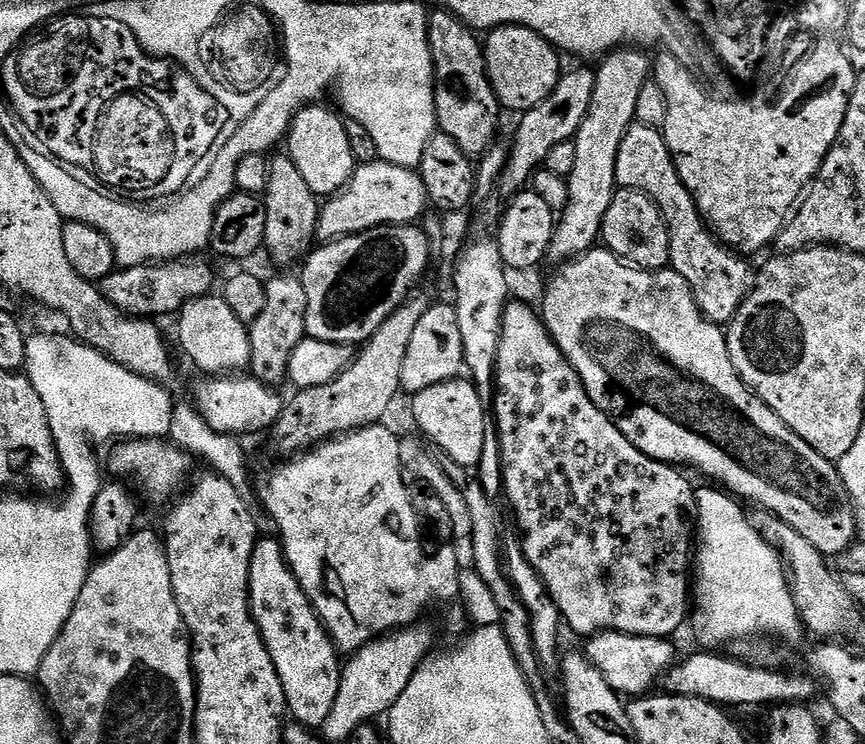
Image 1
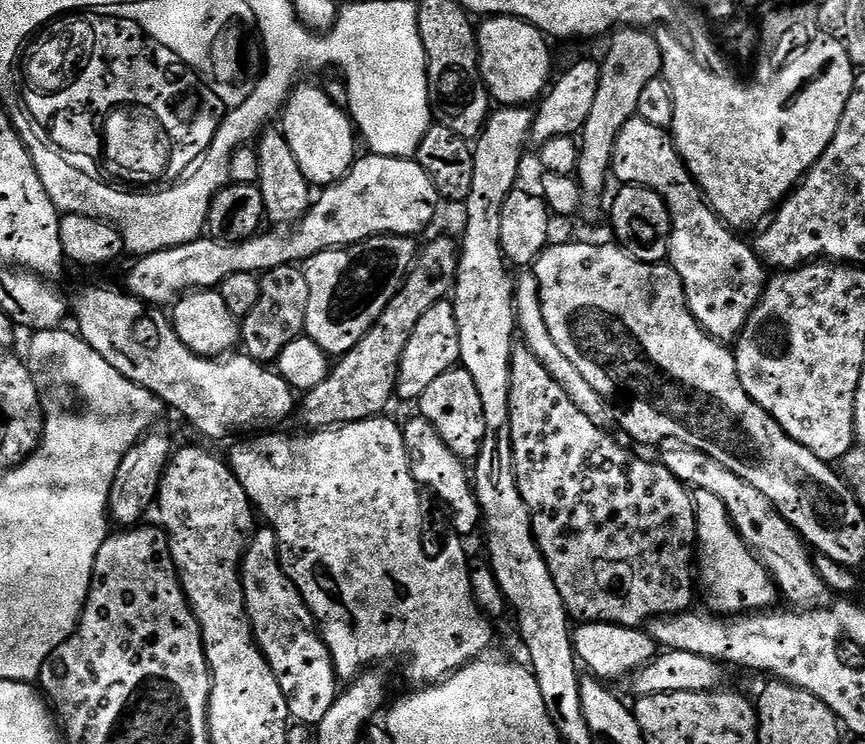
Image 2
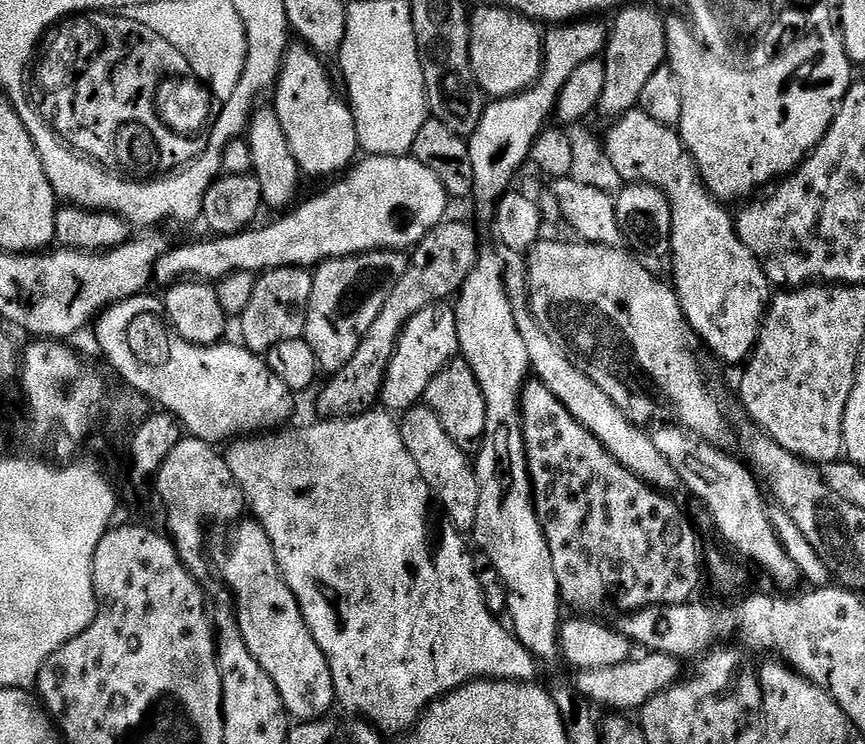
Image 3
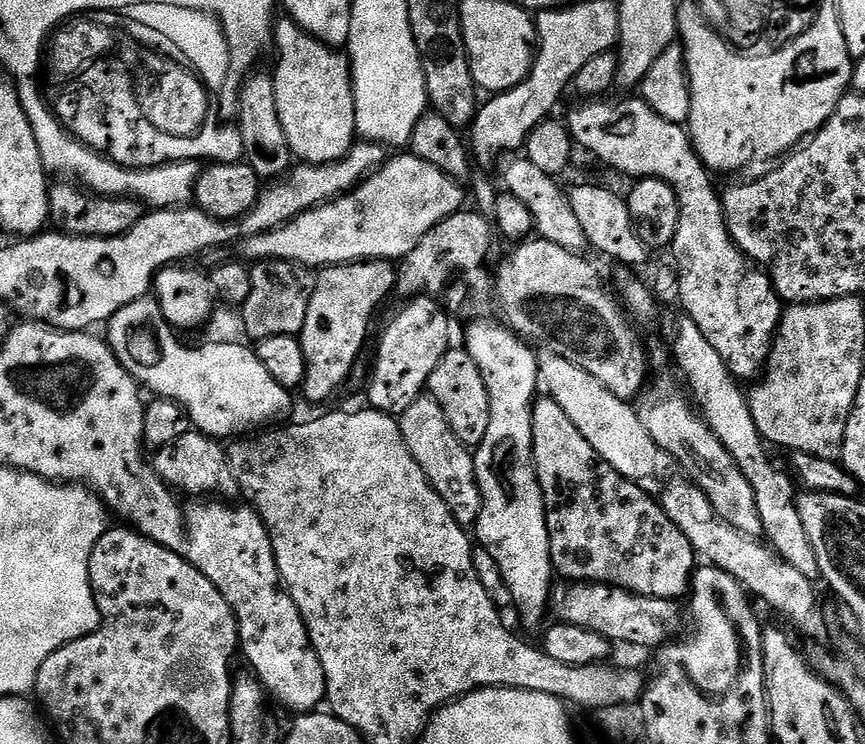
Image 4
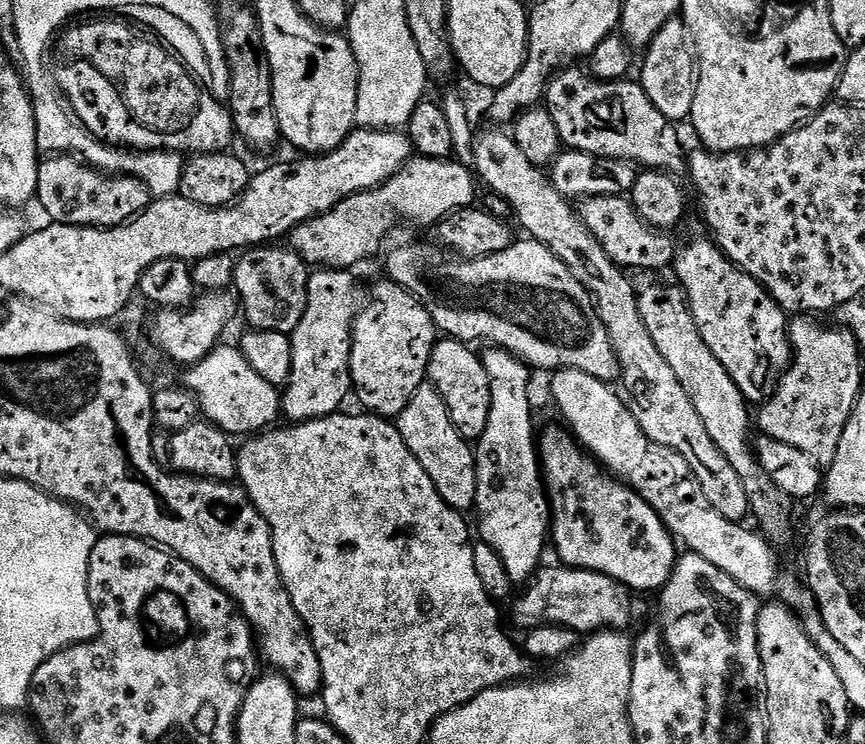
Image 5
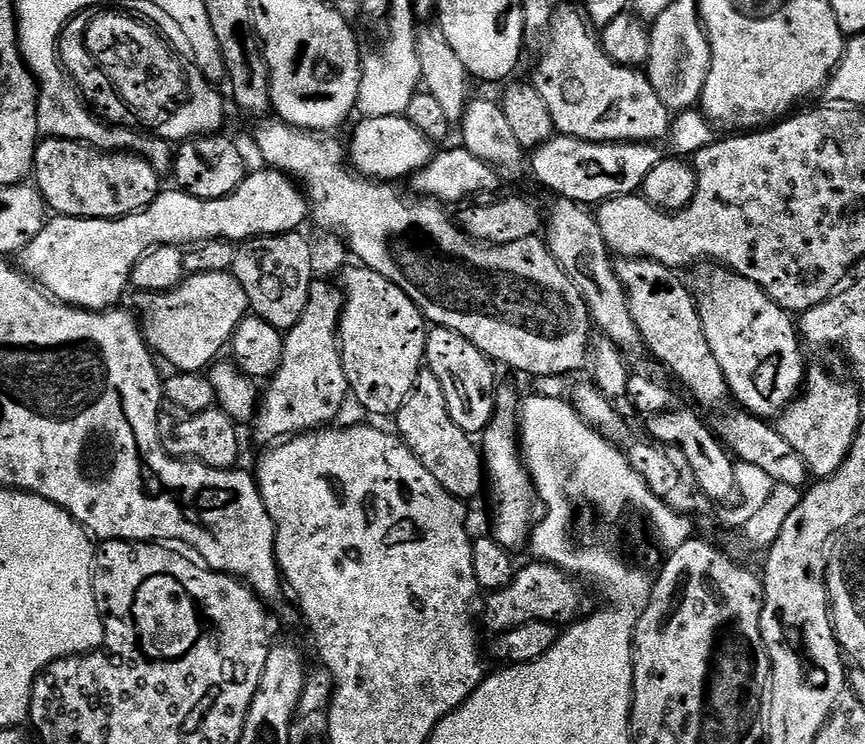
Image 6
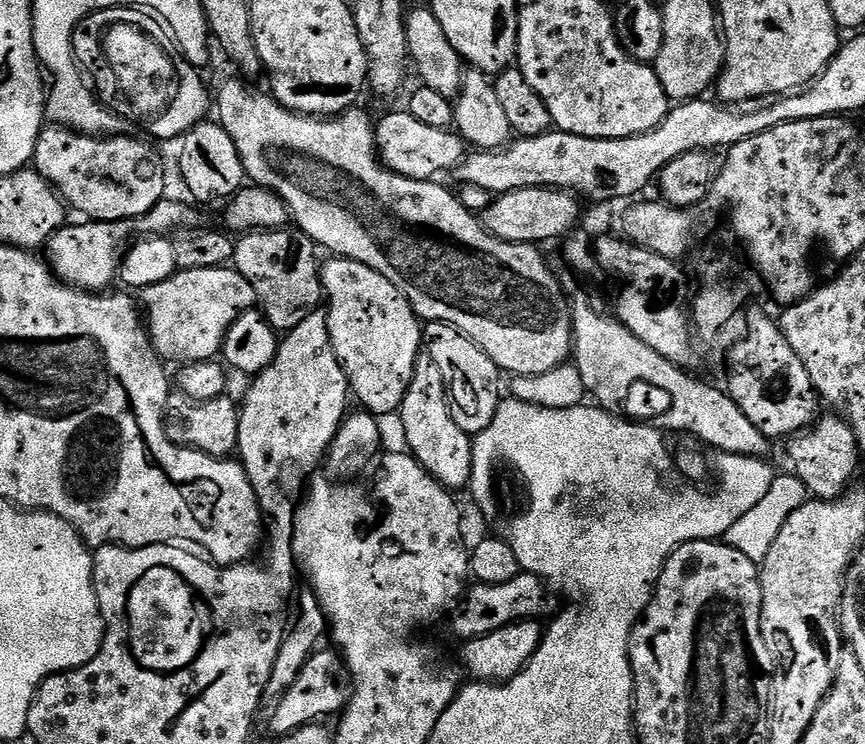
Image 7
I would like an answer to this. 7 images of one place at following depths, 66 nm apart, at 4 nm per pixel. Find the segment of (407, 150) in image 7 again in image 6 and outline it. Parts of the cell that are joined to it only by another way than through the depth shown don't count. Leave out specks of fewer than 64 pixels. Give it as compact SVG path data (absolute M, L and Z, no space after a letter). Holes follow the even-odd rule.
M407 115L374 118L369 116L359 121L356 134L346 148L346 156L351 167L359 175L377 182L400 182L400 179L411 177L421 172L432 161L434 155L433 141L426 138L409 122Z

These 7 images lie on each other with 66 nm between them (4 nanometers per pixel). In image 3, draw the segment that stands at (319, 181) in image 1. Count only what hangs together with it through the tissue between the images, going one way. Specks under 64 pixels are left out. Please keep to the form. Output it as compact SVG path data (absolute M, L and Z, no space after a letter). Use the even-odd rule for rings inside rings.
M289 43L284 63L280 66L280 79L274 85L274 107L301 173L335 177L357 159L356 120L349 101L341 93L341 97L336 93L323 62L307 44Z

